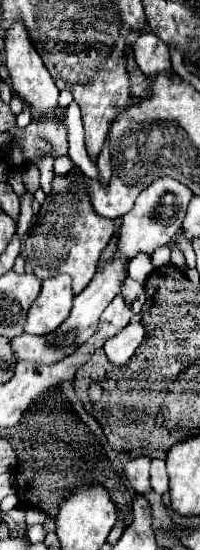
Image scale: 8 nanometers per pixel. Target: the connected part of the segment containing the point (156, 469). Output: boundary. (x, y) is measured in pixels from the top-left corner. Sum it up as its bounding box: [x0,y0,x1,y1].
[151,459,169,495]

